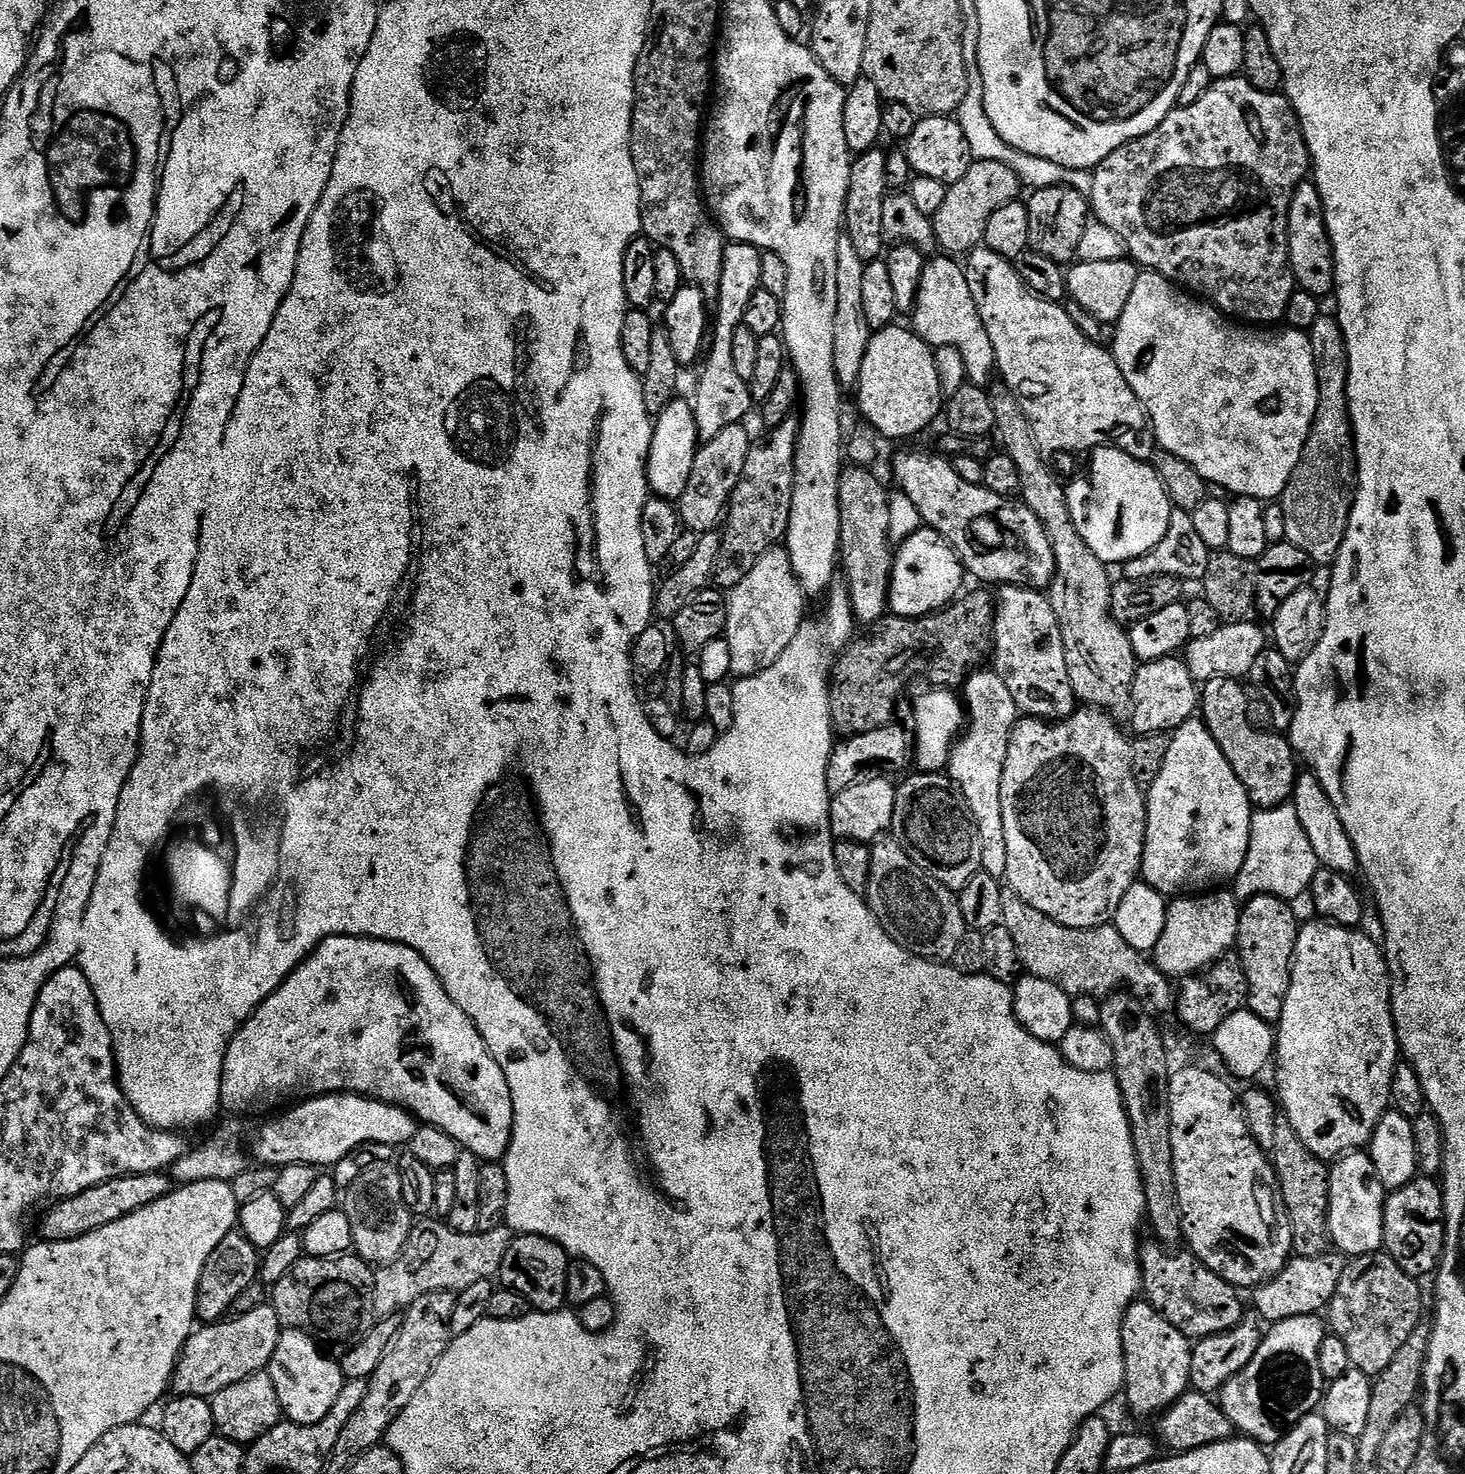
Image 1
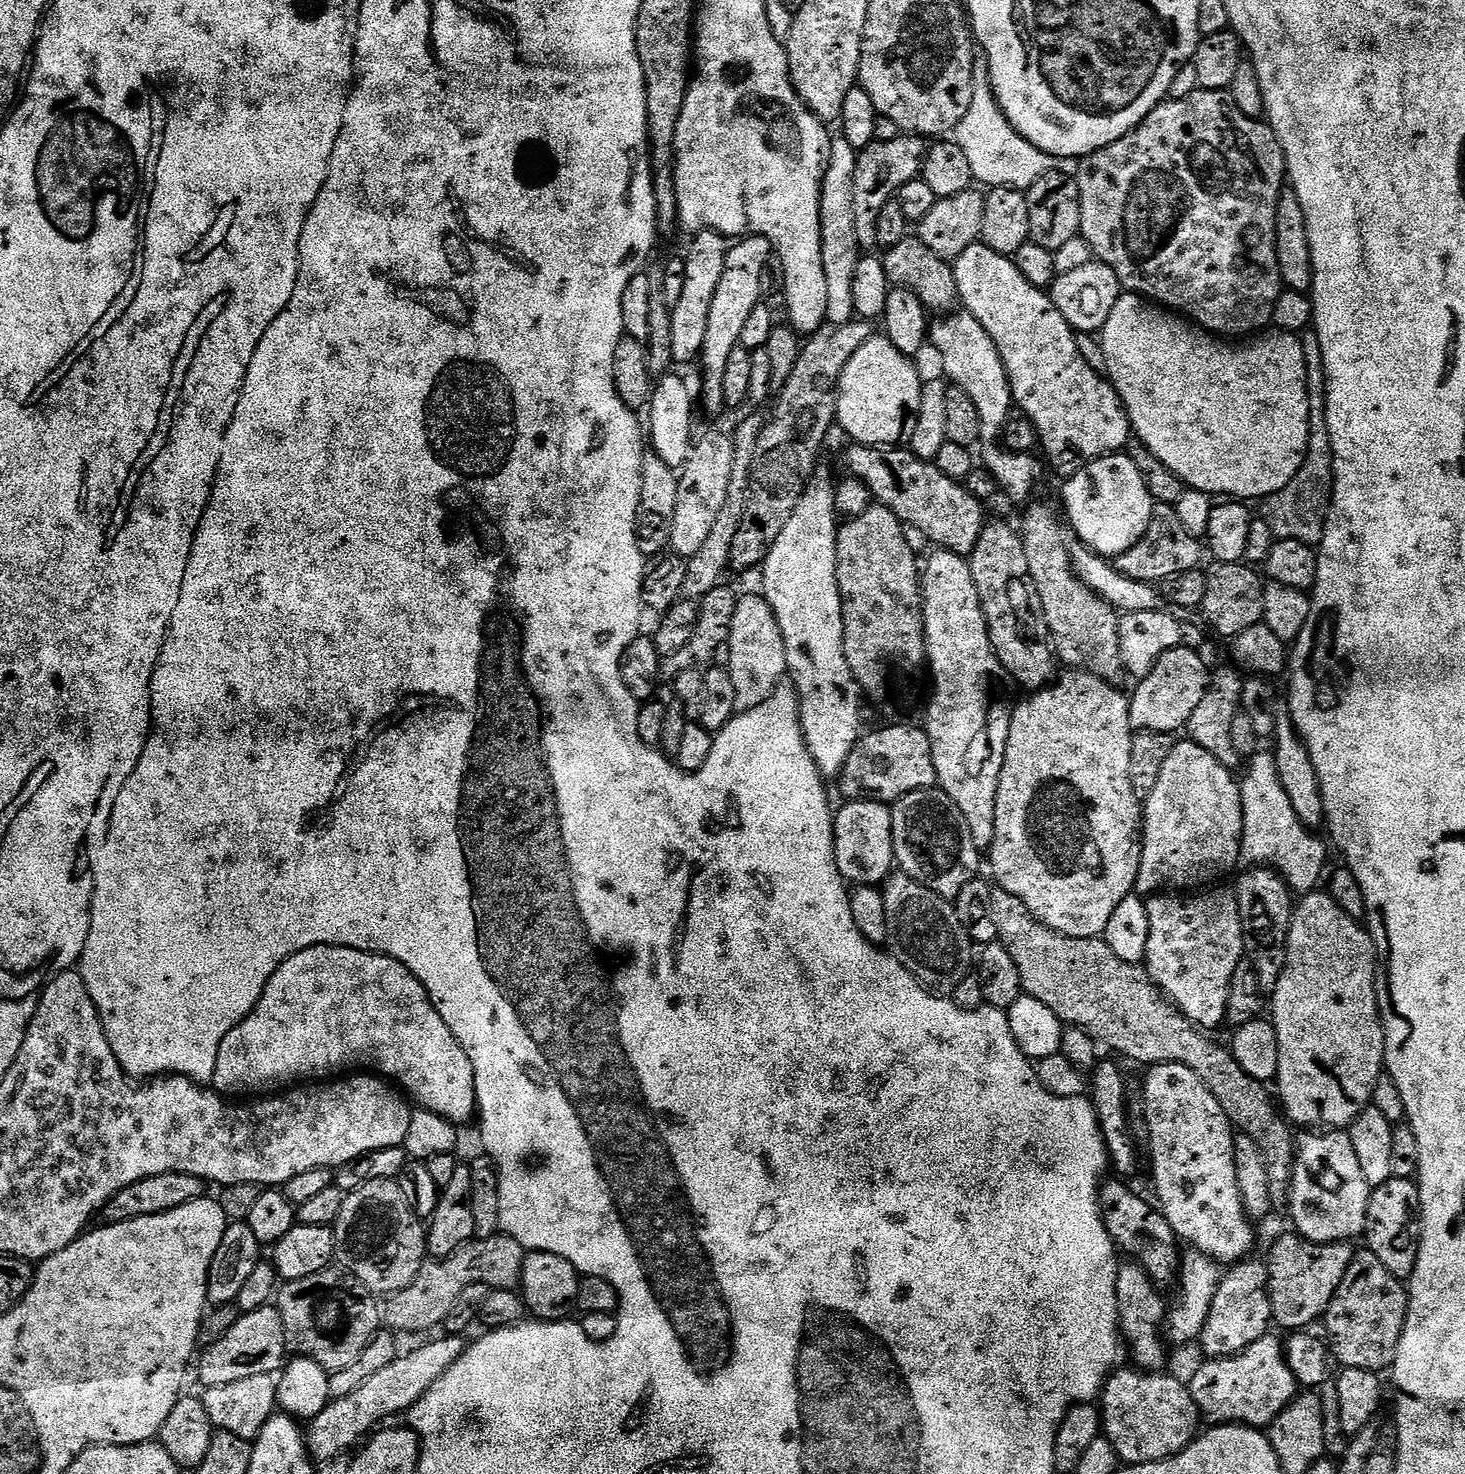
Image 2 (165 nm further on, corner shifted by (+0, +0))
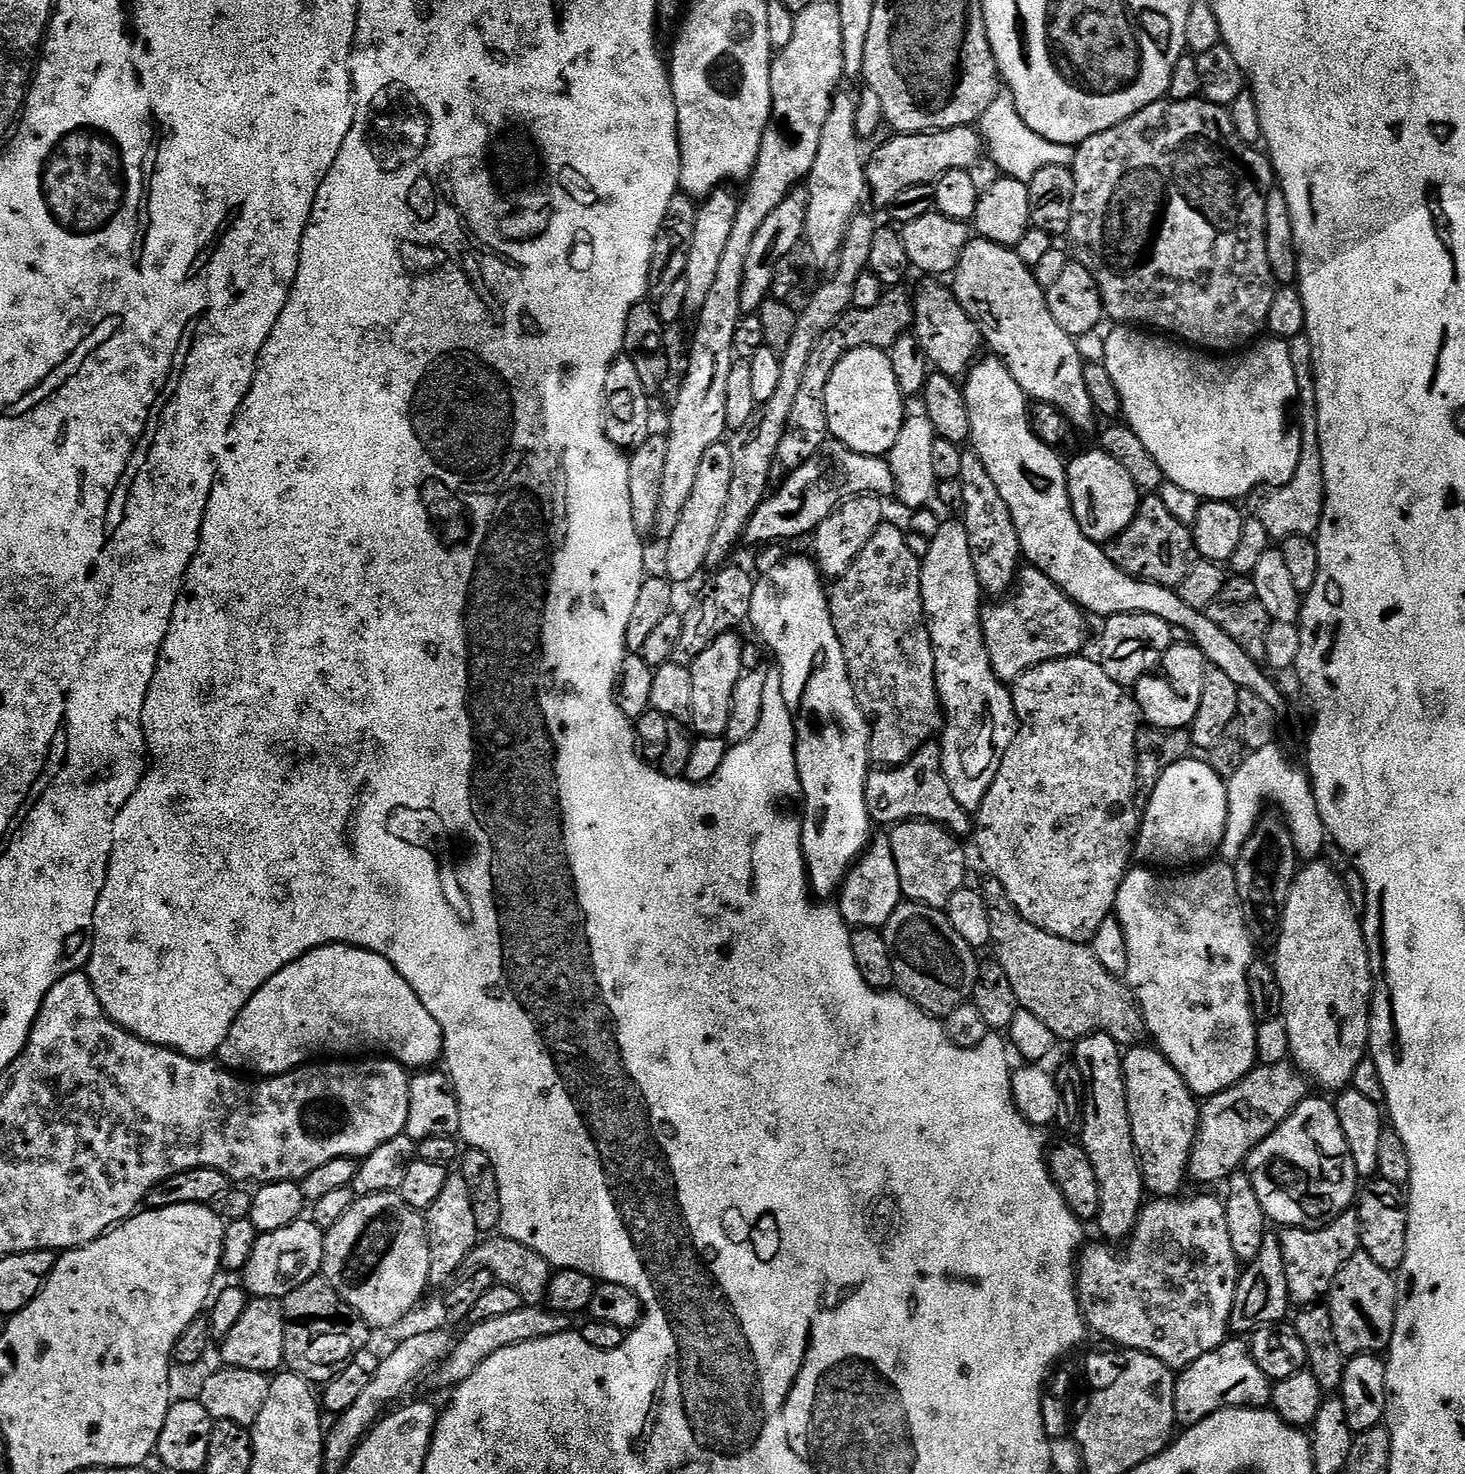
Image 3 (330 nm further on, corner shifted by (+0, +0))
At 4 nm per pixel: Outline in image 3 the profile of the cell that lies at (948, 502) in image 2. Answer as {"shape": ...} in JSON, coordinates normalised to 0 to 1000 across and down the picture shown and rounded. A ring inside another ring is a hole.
{"shape":[[[566,297],[556,309],[539,320],[530,331],[532,332],[530,334],[529,332],[519,341],[517,346],[515,346],[508,360],[508,366],[510,368],[527,370],[530,368],[535,368],[532,366],[543,366],[545,364],[554,364],[557,358],[564,354],[568,347],[577,339],[593,335],[601,338],[606,338],[606,336],[608,337],[612,332],[612,325],[604,310],[582,307],[576,301]]]}

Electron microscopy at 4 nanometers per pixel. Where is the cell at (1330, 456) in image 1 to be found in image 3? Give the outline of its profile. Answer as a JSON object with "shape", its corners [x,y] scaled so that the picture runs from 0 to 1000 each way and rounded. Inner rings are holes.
{"shape":[[[892,227],[885,228],[881,232],[881,244],[883,246],[883,256],[886,256],[885,271],[887,277],[887,310],[886,319],[881,327],[873,329],[860,342],[859,351],[861,357],[868,363],[869,367],[876,368],[884,364],[898,364],[904,351],[904,317],[902,303],[900,297],[900,273],[898,272],[898,257],[897,256],[897,240]]]}

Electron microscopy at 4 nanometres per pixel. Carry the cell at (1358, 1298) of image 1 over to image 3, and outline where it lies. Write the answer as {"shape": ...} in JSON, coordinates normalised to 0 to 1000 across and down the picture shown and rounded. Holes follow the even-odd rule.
{"shape":[[[927,849],[916,862],[913,862],[913,867],[911,867],[911,872],[906,876],[905,887],[908,889],[908,894],[911,897],[911,908],[913,908],[913,913],[918,921],[924,920],[935,920],[942,919],[947,915],[952,905],[953,896],[953,866],[951,864],[943,862],[935,851]]]}

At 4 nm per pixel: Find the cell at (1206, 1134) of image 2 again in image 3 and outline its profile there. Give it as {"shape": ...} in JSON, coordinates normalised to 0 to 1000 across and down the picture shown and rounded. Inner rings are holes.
{"shape":[[[773,710],[767,714],[771,767],[782,807],[787,812],[800,813],[810,801],[811,783],[816,777],[816,767],[819,766],[819,749],[798,719],[788,710],[781,710]]]}

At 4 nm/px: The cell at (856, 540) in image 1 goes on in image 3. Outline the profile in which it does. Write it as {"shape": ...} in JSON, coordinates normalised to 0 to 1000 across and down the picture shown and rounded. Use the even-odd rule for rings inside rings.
{"shape":[[[604,354],[597,365],[588,370],[588,376],[583,379],[582,383],[567,399],[567,419],[572,430],[572,436],[575,436],[575,444],[577,446],[583,474],[594,492],[592,512],[598,520],[612,521],[614,518],[618,518],[624,514],[628,507],[638,503],[644,493],[644,482],[642,480],[642,472],[639,467],[638,441],[629,408],[629,382],[629,378],[621,373],[618,361],[612,355]]]}

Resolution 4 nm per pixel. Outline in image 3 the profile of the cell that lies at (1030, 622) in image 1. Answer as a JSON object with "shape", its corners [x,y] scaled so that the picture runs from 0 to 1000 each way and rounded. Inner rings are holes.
{"shape":[[[663,305],[659,306],[655,310],[655,328],[654,339],[655,341],[655,339],[658,341],[657,355],[659,357],[659,362],[662,365],[662,379],[665,379],[665,387],[669,396],[669,401],[674,404],[675,402],[677,404],[675,405],[677,406],[685,405],[693,397],[694,391],[698,385],[695,360],[692,357],[692,351],[689,351],[689,343],[687,343],[684,335],[681,335],[681,330],[678,330],[678,326],[676,324],[673,316],[670,316],[670,311],[668,311]]]}

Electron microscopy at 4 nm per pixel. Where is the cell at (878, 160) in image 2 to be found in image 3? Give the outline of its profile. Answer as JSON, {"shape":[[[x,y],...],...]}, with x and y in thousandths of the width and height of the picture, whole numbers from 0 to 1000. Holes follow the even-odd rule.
{"shape":[[[654,85],[646,87],[642,90],[624,90],[622,91],[610,92],[610,95],[604,96],[601,100],[598,100],[591,109],[591,128],[594,131],[594,136],[601,140],[605,142],[607,138],[616,132],[616,129],[621,129],[621,126],[630,125],[638,126],[648,115],[657,117],[666,115],[669,106],[672,105],[672,95],[668,89],[663,85]]]}

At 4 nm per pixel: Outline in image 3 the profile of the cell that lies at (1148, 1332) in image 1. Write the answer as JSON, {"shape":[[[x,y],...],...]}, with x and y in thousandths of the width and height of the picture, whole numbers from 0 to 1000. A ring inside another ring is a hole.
{"shape":[[[747,700],[743,703],[734,706],[734,716],[733,720],[736,726],[739,727],[741,735],[739,748],[739,763],[736,770],[737,775],[740,777],[741,783],[744,786],[744,791],[747,791],[747,797],[749,799],[749,810],[751,811],[751,820],[747,828],[747,832],[751,832],[751,836],[754,842],[769,842],[772,839],[774,832],[778,826],[778,822],[782,816],[782,807],[781,797],[778,793],[778,787],[775,784],[774,772],[771,767],[771,753],[769,748],[769,734],[767,733],[767,718],[765,709],[762,708],[758,701]]]}

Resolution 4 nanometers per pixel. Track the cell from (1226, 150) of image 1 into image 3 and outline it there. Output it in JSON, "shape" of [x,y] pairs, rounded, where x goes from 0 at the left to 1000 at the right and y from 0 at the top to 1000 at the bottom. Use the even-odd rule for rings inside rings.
{"shape":[[[795,66],[777,75],[777,77],[767,81],[762,87],[741,94],[734,98],[734,102],[734,107],[730,113],[733,118],[733,145],[730,145],[728,160],[732,162],[731,170],[733,174],[734,170],[734,176],[741,180],[749,191],[754,215],[757,218],[762,217],[759,218],[765,221],[783,221],[830,240],[838,240],[854,234],[861,227],[859,225],[862,226],[866,222],[867,205],[870,205],[872,195],[867,183],[867,174],[864,172],[864,134],[870,127],[870,117],[868,108],[859,100],[849,98],[848,94],[845,94],[840,75],[836,71],[827,71],[821,66],[811,69]]]}

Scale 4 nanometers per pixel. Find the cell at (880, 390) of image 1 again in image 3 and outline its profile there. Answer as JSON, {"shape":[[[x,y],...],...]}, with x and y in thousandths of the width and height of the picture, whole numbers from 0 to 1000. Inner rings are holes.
{"shape":[[[586,236],[580,237],[569,248],[562,268],[565,295],[582,307],[592,309],[605,310],[613,300],[613,292],[618,284],[618,269],[614,265],[613,256],[610,256],[610,248],[603,236]]]}

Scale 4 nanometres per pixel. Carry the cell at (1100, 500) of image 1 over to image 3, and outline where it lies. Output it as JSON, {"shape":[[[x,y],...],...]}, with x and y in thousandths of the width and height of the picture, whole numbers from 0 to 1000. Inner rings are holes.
{"shape":[[[750,305],[740,307],[728,315],[729,319],[729,337],[732,341],[732,348],[741,365],[749,368],[760,366],[771,354],[774,354],[775,347],[778,345],[780,334],[774,324],[769,322],[767,316],[763,316],[758,308]]]}

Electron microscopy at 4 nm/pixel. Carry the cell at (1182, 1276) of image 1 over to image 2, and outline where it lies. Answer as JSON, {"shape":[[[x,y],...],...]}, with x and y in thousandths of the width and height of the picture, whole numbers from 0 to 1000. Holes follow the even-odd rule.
{"shape":[[[756,799],[751,805],[751,823],[754,827],[755,834],[765,850],[771,849],[772,854],[779,858],[782,864],[790,872],[795,872],[803,868],[806,847],[803,847],[804,839],[803,836],[796,829],[794,822],[786,820],[773,806],[769,806],[765,799]]]}

